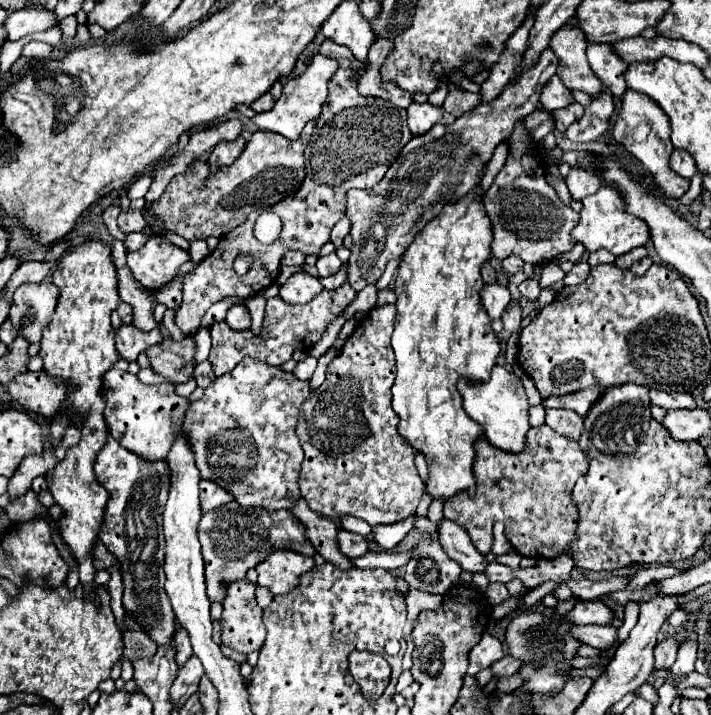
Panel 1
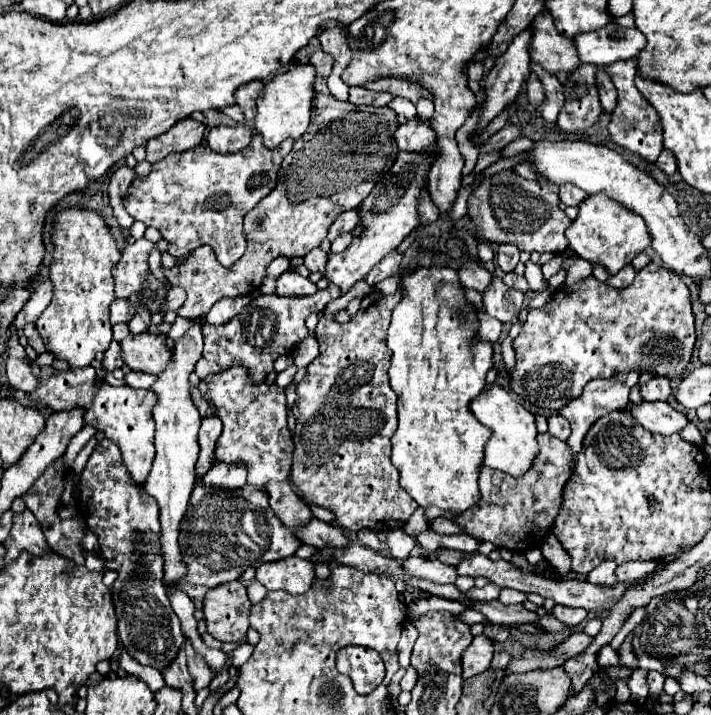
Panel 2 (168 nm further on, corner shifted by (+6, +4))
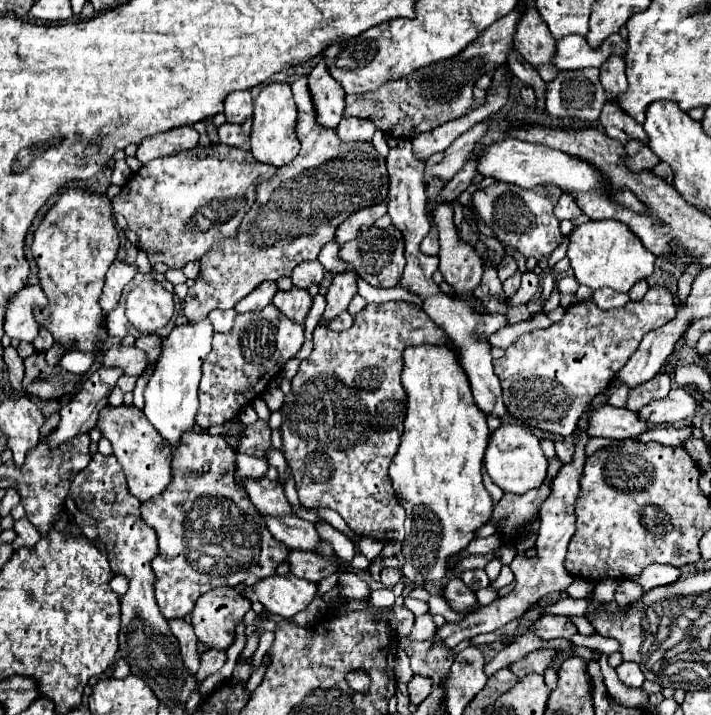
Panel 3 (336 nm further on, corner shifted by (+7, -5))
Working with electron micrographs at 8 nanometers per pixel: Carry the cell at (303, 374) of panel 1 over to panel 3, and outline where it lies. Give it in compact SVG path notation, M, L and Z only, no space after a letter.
M268 387L268 389L262 393L262 397L266 399L266 403L268 403L268 407L270 407L272 411L280 409L280 405L282 405L282 401L284 401L284 393L282 393L280 387Z

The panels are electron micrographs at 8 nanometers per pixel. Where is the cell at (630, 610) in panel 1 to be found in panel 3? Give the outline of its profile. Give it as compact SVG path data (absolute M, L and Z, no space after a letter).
M624 661L624 663L620 663L620 665L616 667L616 673L618 673L620 681L622 681L624 685L628 685L628 687L640 687L640 685L644 683L644 673L640 671L640 667L638 667L636 663Z

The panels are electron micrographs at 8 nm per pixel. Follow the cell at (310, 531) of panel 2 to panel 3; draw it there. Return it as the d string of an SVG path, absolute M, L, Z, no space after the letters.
M266 517L266 523L270 533L274 533L274 537L278 537L278 541L282 541L288 549L314 551L320 545L320 535L310 521L300 517Z

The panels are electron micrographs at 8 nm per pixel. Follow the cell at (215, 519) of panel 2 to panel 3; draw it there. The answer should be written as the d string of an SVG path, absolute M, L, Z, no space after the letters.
M188 433L172 457L172 483L158 497L142 503L142 519L158 535L160 551L152 561L152 569L156 573L155 598L166 619L180 619L192 613L200 595L216 587L234 587L246 579L246 573L260 579L274 575L276 567L290 555L290 549L272 537L264 517L250 503L248 493L234 487L234 461L236 453L222 435Z

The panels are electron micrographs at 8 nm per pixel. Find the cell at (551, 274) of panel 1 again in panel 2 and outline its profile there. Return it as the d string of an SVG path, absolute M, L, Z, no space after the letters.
M557 254L553 259L541 266L542 273L546 281L561 269L564 259L563 254Z

